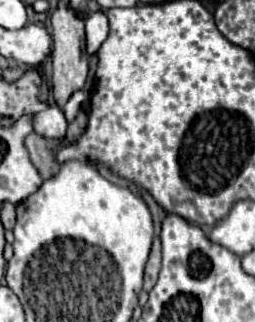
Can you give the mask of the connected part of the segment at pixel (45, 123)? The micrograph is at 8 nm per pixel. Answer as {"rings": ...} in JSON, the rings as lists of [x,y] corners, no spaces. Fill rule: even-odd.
{"rings":[[[51,106],[49,110],[35,114],[33,128],[37,134],[41,134],[45,138],[61,140],[67,132],[67,120],[65,120],[63,110],[59,106]]]}

